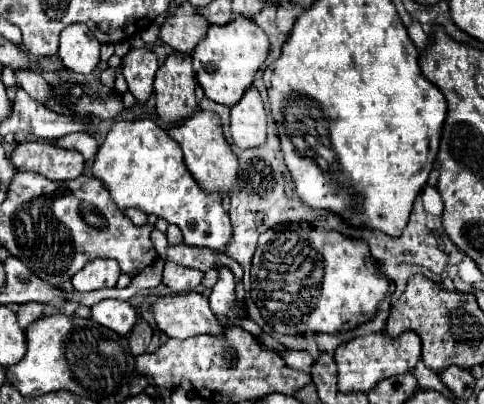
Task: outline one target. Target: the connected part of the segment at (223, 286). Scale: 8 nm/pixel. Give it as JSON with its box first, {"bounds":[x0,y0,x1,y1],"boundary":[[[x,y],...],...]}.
{"bounds":[209,268,245,320],"boundary":[[[219,268],[219,282],[211,288],[209,294],[211,310],[219,316],[225,316],[229,320],[243,320],[245,310],[235,300],[235,276],[227,268]]]}

